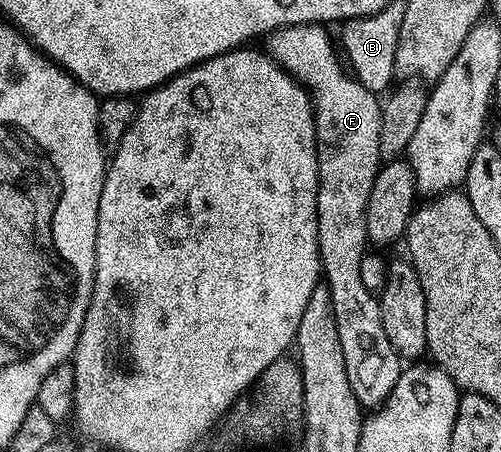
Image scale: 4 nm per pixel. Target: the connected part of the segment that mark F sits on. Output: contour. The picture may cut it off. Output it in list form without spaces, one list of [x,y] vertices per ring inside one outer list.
[[[316,24],[314,26],[284,26],[282,30],[276,30],[274,34],[270,35],[269,42],[271,42],[271,47],[269,47],[269,53],[272,58],[275,59],[276,62],[279,63],[280,66],[283,67],[284,70],[287,71],[288,74],[291,75],[296,81],[303,83],[304,87],[309,91],[311,96],[311,101],[315,108],[315,140],[317,142],[317,164],[319,165],[319,191],[317,192],[317,240],[319,241],[319,264],[321,267],[322,277],[325,279],[325,285],[327,291],[329,292],[329,296],[331,297],[331,303],[333,304],[333,312],[335,313],[335,319],[337,320],[337,336],[341,336],[341,352],[345,352],[345,372],[349,372],[349,384],[353,384],[353,396],[357,396],[357,400],[359,401],[359,405],[364,408],[379,408],[383,405],[383,402],[386,401],[387,397],[393,392],[393,388],[397,384],[397,380],[399,379],[400,374],[403,373],[405,366],[401,361],[400,356],[397,351],[393,348],[393,344],[389,344],[389,336],[385,336],[385,324],[381,324],[381,308],[379,307],[378,297],[373,293],[369,288],[365,288],[365,284],[361,284],[361,256],[363,254],[368,253],[369,250],[369,239],[367,236],[367,229],[365,228],[365,212],[367,211],[367,205],[369,204],[369,192],[373,192],[373,180],[377,176],[377,172],[379,171],[379,167],[381,165],[381,159],[379,157],[379,145],[381,144],[381,112],[383,111],[380,99],[377,97],[377,94],[373,91],[369,91],[365,89],[358,82],[358,80],[352,76],[345,69],[344,63],[341,61],[339,63],[339,58],[335,55],[335,48],[337,52],[337,46],[331,43],[331,38],[326,34],[324,27],[322,25]]]

